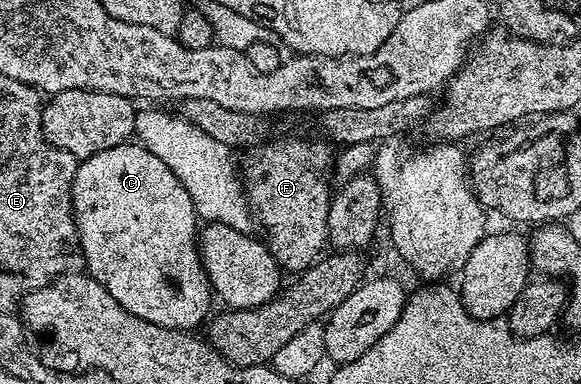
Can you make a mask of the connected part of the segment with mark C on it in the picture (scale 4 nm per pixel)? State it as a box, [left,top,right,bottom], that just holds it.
[72,142,212,330]

